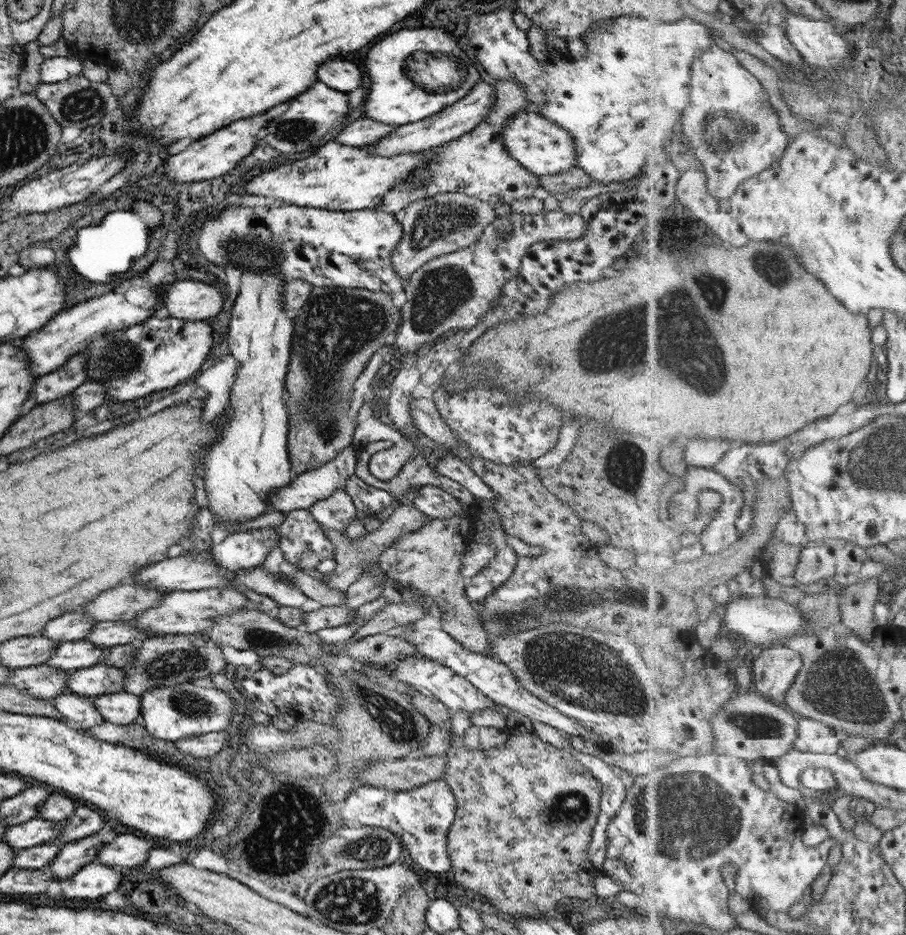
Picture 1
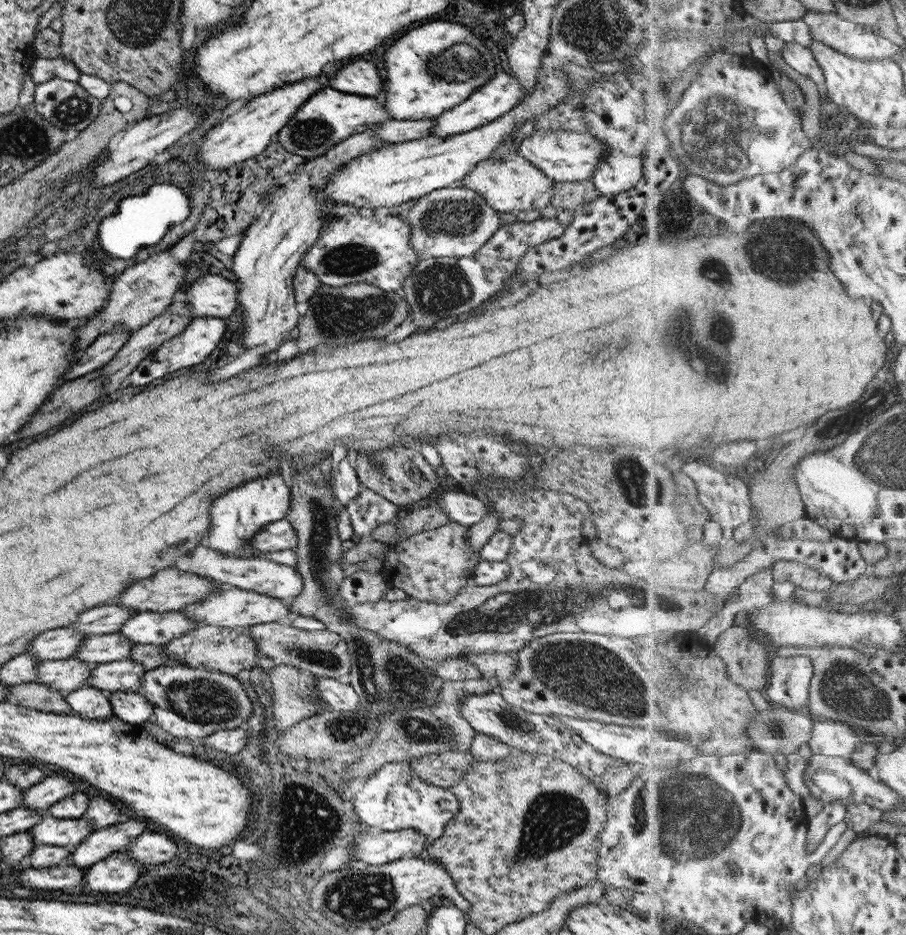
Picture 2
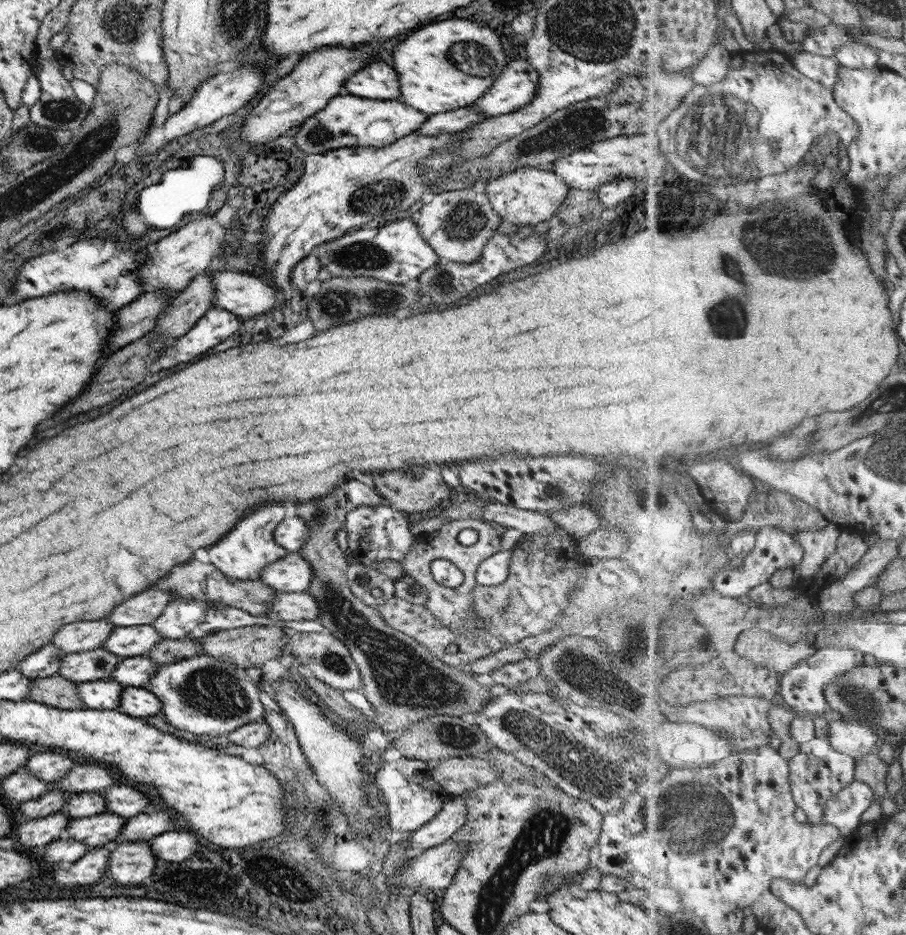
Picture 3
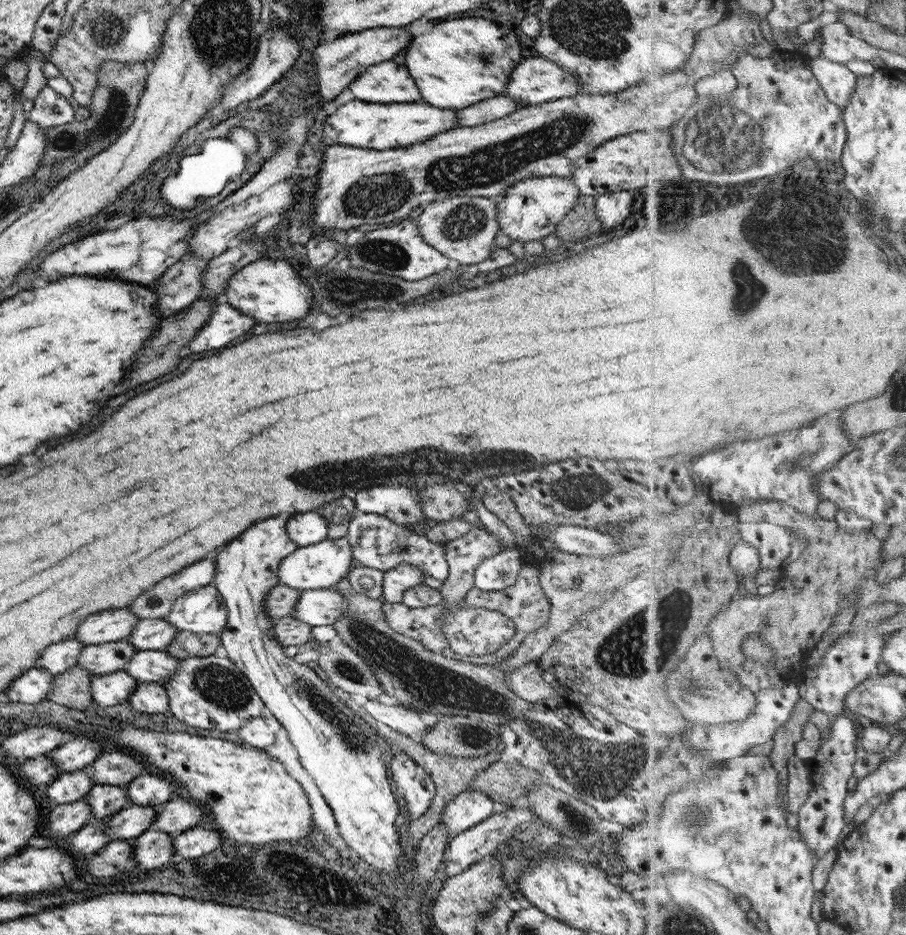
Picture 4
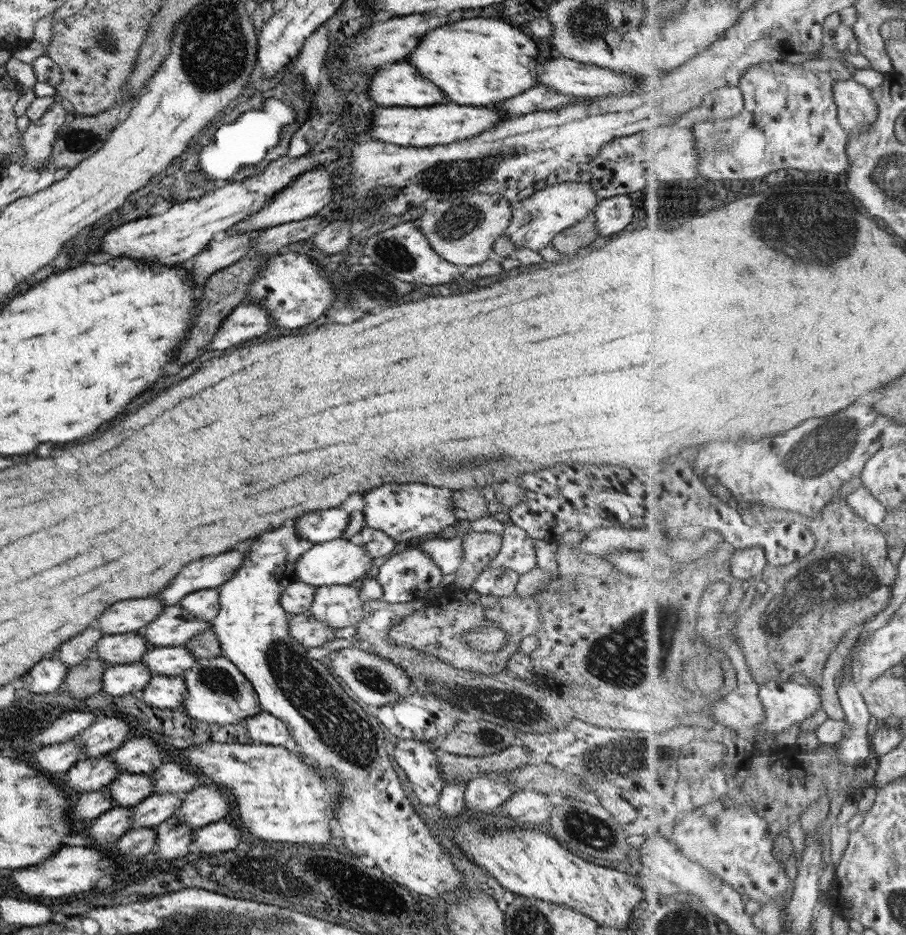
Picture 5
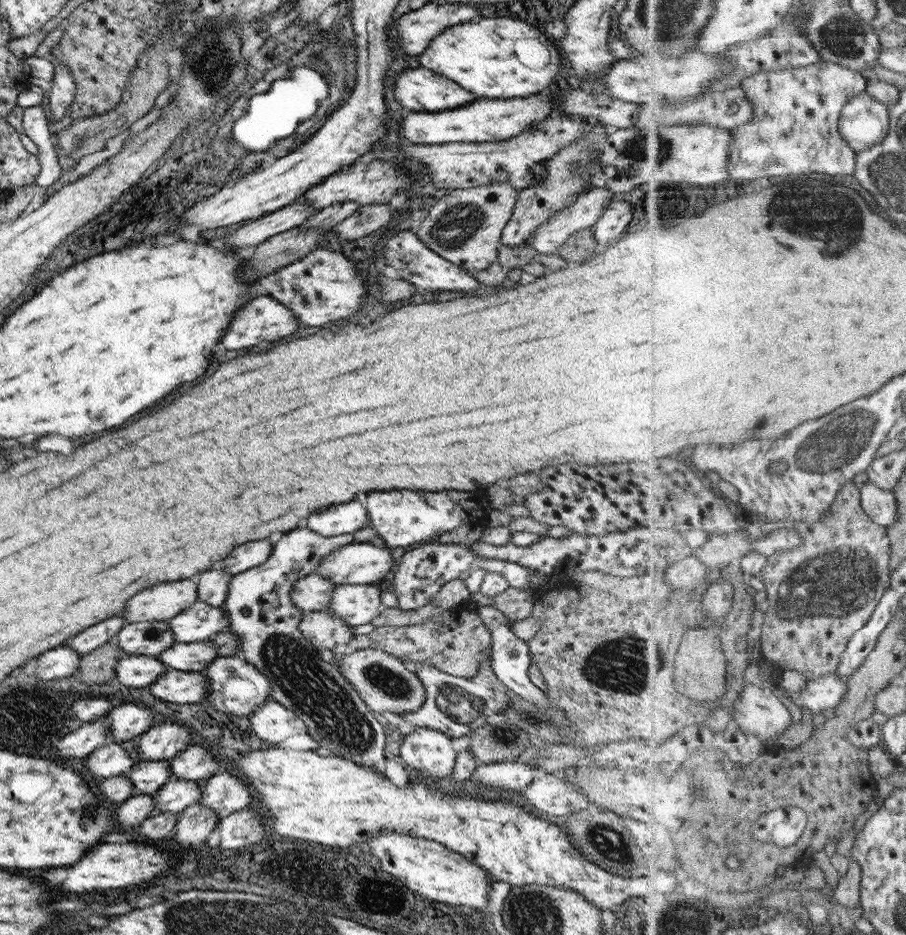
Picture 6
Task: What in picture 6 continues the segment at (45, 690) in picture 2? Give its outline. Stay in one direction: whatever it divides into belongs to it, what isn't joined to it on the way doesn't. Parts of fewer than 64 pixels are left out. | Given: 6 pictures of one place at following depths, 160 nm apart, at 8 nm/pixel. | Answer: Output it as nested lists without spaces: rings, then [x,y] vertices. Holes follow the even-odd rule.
[[[113,640],[103,643],[94,651],[81,655],[78,667],[75,670],[75,677],[80,682],[87,684],[102,684],[115,675],[114,666],[122,657],[122,653]]]

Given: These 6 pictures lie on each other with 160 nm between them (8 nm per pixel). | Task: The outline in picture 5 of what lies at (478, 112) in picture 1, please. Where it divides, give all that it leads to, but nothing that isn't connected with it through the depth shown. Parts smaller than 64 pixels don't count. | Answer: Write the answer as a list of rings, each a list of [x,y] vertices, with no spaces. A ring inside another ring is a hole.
[[[561,56],[545,61],[542,64],[541,72],[537,74],[536,84],[574,97],[592,98],[595,96],[607,96],[608,94],[621,94],[622,92],[633,90],[641,81],[641,79],[629,78],[627,74],[618,73],[608,68],[583,64]]]

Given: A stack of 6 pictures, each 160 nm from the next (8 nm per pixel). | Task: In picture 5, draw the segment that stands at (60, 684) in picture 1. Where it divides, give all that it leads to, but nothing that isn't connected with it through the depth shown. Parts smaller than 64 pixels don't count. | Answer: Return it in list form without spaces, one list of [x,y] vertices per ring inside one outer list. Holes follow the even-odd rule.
[[[141,632],[103,635],[96,644],[93,654],[107,665],[137,663],[148,652],[149,646]]]

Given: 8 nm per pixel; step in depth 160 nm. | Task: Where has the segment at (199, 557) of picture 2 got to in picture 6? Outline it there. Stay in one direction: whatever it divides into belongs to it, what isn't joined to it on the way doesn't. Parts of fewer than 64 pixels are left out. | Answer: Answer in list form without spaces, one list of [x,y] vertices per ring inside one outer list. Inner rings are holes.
[[[352,542],[324,556],[313,573],[328,578],[335,586],[371,585],[382,580],[393,563],[387,548],[381,543]]]

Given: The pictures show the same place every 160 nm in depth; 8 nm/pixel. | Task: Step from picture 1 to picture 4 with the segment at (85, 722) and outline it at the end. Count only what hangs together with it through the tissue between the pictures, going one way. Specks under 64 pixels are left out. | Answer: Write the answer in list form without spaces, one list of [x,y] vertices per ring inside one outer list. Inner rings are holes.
[[[115,671],[109,674],[100,674],[90,679],[92,700],[99,708],[115,706],[135,690],[138,682],[123,671]]]

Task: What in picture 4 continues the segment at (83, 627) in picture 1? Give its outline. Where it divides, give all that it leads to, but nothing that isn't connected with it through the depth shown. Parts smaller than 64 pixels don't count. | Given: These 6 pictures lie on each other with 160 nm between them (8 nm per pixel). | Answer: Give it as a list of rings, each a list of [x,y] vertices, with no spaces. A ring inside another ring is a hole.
[[[199,560],[163,578],[137,597],[128,607],[139,619],[163,619],[172,602],[182,594],[211,585],[216,573],[214,560]]]

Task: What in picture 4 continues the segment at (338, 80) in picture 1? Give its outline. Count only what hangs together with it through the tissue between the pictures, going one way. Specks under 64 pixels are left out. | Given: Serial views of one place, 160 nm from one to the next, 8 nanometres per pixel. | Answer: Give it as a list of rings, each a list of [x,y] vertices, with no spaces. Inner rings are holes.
[[[395,62],[369,66],[351,84],[351,94],[363,102],[419,102],[419,90],[407,70]]]

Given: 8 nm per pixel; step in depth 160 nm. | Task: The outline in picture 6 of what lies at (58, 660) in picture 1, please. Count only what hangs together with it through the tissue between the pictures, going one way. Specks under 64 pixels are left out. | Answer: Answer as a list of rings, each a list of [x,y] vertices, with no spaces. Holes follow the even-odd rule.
[[[195,601],[167,622],[174,642],[211,640],[216,634],[227,631],[229,624],[222,605],[213,606],[201,601]]]

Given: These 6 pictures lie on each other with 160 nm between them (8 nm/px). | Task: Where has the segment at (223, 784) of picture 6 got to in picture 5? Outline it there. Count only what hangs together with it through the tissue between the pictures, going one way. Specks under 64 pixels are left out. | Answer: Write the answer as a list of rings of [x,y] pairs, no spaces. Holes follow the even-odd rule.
[[[200,782],[182,795],[179,808],[172,814],[181,824],[199,828],[223,818],[229,812],[230,798],[211,782]]]

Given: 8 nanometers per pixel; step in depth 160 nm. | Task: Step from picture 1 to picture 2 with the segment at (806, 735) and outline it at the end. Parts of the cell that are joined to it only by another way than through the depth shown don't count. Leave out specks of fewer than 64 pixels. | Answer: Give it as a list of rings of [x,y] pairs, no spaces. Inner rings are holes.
[[[832,719],[815,721],[812,738],[809,742],[811,750],[816,754],[836,755],[847,758],[861,741],[853,735],[853,728]]]

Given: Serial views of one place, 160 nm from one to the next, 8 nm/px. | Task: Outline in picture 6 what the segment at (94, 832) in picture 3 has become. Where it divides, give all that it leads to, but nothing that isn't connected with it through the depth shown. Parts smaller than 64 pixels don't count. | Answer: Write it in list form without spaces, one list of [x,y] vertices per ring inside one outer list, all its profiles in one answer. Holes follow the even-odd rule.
[[[171,778],[155,792],[154,814],[179,813],[200,799],[205,782]]]

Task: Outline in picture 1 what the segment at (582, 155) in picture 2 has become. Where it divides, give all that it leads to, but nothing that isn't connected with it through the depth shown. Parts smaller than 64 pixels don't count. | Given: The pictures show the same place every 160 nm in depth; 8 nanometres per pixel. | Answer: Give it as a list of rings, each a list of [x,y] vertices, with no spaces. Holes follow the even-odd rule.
[[[531,108],[518,110],[505,123],[500,133],[504,149],[511,155],[511,158],[538,177],[565,172],[576,165],[575,145],[571,135]]]

